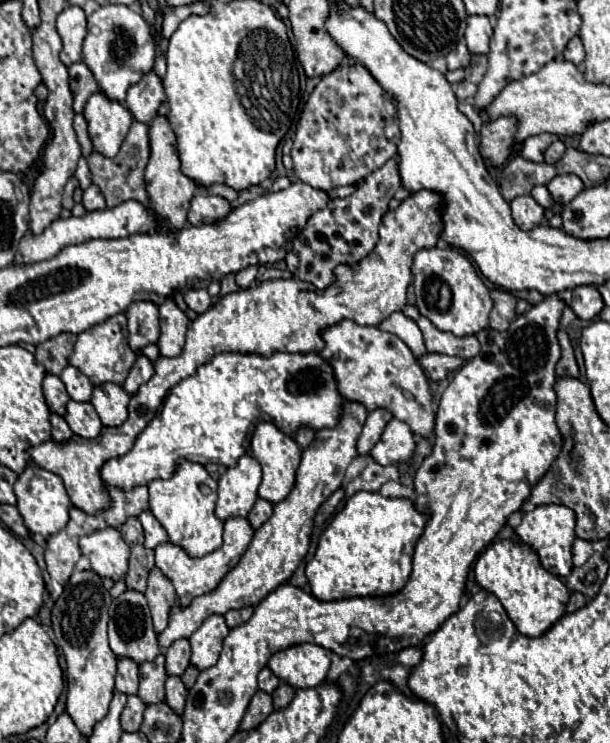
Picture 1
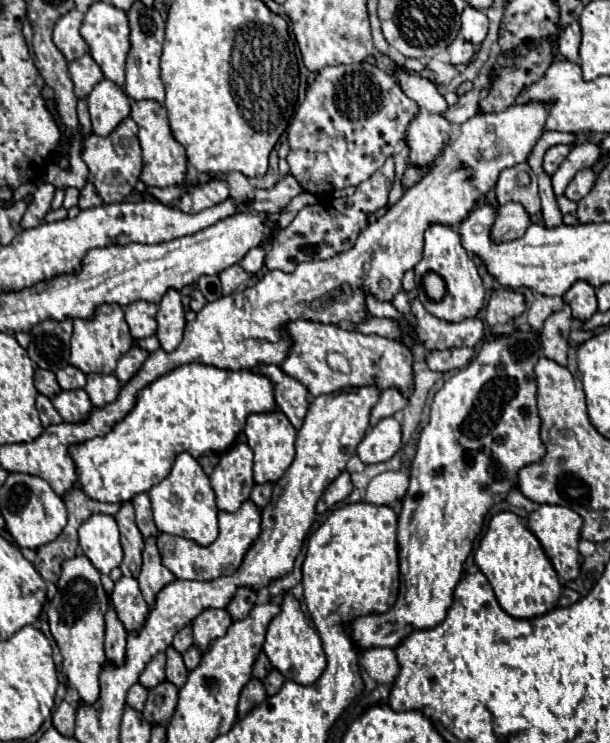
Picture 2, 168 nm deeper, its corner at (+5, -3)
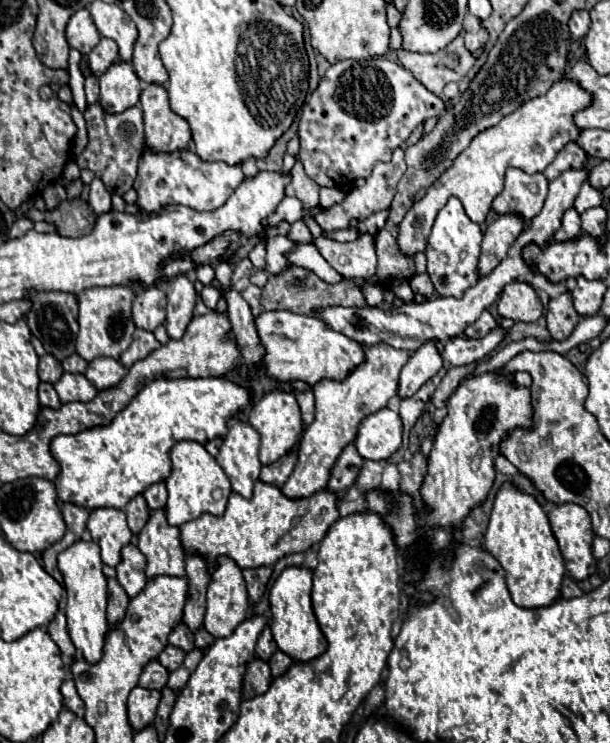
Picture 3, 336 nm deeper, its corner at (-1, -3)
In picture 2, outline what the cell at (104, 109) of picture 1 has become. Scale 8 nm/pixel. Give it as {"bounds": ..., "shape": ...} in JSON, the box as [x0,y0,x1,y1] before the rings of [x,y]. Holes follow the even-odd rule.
{"bounds":[89,79,129,137],"shape":[[[103,79],[95,85],[89,99],[89,113],[93,123],[93,133],[107,137],[127,115],[129,115],[129,97],[117,85]]]}

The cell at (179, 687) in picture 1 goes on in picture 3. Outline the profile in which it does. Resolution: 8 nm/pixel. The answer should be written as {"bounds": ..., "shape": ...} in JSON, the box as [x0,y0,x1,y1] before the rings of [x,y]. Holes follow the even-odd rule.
{"bounds":[169,623,195,651],"shape":[[[179,623],[171,633],[169,633],[169,643],[175,645],[175,647],[181,647],[183,651],[189,651],[195,647],[195,641],[193,641],[193,631],[185,625],[185,623]]]}

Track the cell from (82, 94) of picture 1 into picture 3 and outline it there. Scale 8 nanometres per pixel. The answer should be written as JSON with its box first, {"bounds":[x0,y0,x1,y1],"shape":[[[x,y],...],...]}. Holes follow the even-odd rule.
{"bounds":[89,37,119,75],"shape":[[[101,37],[101,41],[97,43],[97,47],[89,53],[89,67],[91,67],[91,71],[95,75],[101,75],[117,59],[119,59],[119,47],[117,47],[117,43],[113,39]]]}

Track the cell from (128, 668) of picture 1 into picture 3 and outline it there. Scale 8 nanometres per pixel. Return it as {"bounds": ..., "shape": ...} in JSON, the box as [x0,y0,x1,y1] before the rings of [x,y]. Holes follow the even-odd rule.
{"bounds":[107,577,129,625],"shape":[[[115,577],[107,579],[107,593],[109,593],[107,621],[109,621],[109,625],[115,625],[125,615],[125,609],[127,609],[127,603],[129,603],[129,595],[125,593],[125,589],[119,585],[119,581]]]}

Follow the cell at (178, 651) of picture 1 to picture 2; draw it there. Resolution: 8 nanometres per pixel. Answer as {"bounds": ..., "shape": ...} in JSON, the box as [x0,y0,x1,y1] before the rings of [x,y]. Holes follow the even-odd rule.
{"bounds":[173,627,193,655],"shape":[[[185,627],[185,629],[181,629],[181,631],[175,635],[175,639],[173,639],[173,649],[183,655],[191,645],[193,645],[193,631],[191,631],[191,627]]]}

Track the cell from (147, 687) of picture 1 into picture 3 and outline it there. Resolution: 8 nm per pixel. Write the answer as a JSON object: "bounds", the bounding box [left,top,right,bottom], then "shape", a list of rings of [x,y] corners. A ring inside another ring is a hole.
{"bounds":[159,645,185,671],"shape":[[[167,645],[167,647],[163,649],[163,653],[159,655],[161,665],[165,665],[169,671],[179,669],[179,667],[183,665],[183,659],[185,659],[185,651],[179,649],[179,647],[173,647],[173,645]]]}

